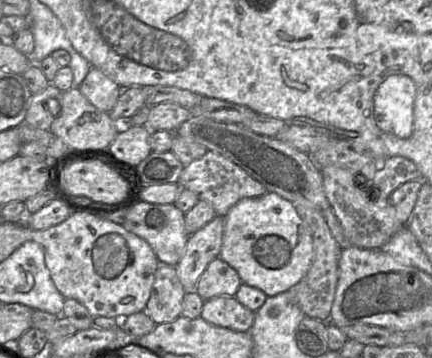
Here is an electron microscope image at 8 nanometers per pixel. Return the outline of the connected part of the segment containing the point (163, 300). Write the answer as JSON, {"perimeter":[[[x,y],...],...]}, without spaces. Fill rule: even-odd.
{"perimeter":[[[159,262],[145,311],[155,324],[172,322],[182,315],[186,292],[176,267]]]}

